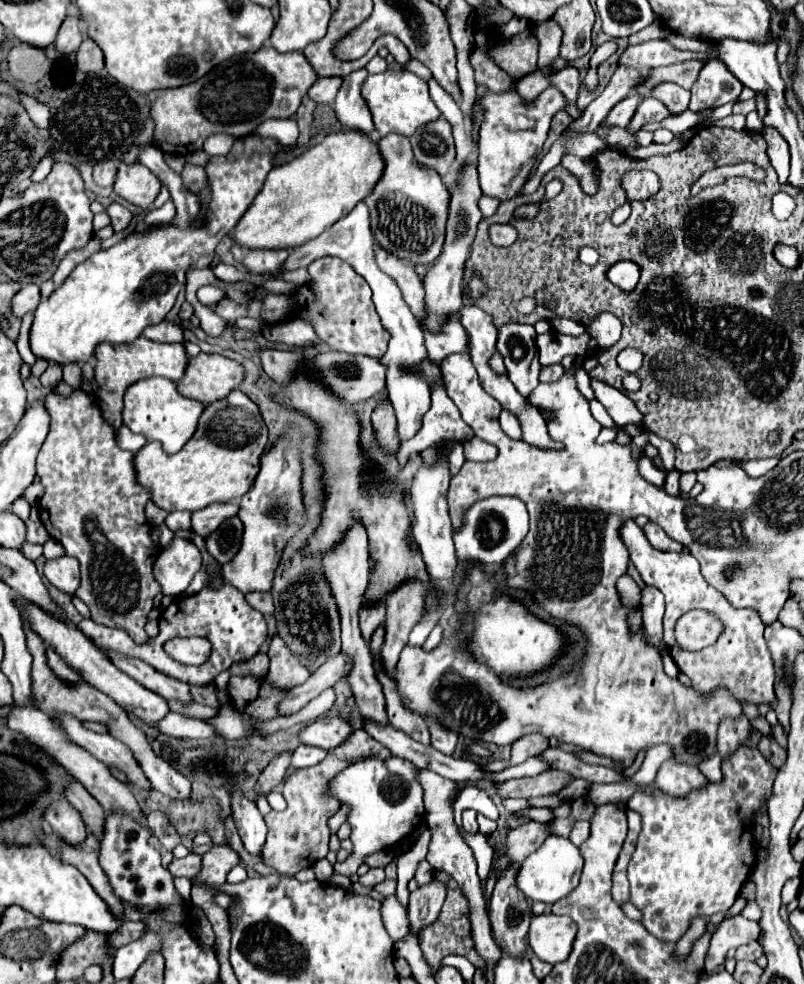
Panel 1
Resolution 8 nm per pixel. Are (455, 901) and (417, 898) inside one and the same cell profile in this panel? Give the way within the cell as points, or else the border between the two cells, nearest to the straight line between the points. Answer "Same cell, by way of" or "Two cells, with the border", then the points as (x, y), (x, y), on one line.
Two cells, with the border (417, 934), (426, 925), (432, 924), (438, 918), (447, 895), (447, 885), (445, 882), (433, 880)

